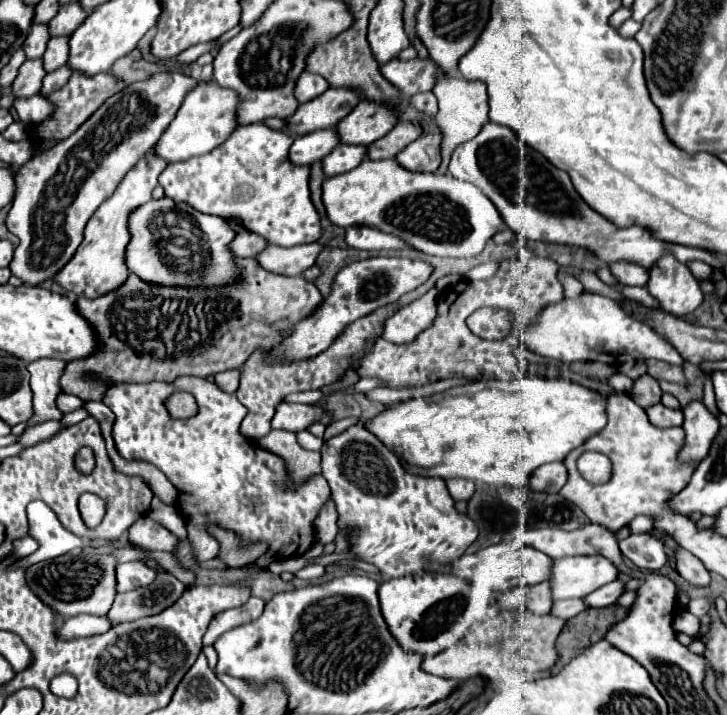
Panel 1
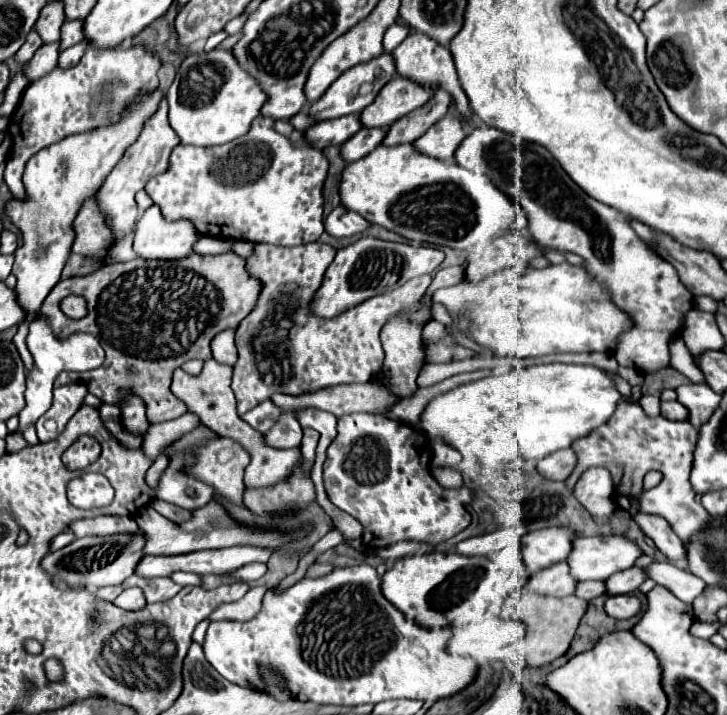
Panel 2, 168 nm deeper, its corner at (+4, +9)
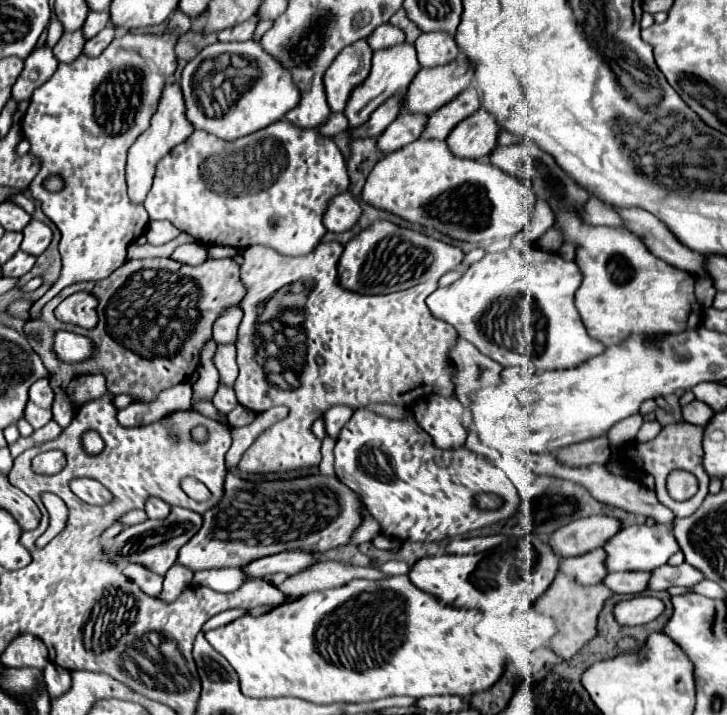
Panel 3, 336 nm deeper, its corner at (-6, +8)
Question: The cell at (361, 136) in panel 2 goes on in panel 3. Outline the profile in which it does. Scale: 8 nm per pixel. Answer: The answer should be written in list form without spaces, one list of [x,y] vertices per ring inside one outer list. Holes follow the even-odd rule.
[[[402,110],[398,114],[398,118],[376,138],[376,148],[384,154],[390,154],[410,142],[414,142],[420,132],[424,130],[426,124],[426,116],[418,116],[418,114],[410,114],[406,110]]]

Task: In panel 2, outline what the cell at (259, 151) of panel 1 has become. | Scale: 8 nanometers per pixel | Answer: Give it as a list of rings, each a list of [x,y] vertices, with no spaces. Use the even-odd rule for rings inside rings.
[[[256,117],[250,131],[230,143],[218,147],[176,145],[170,153],[168,169],[152,177],[144,191],[160,207],[166,221],[188,219],[200,235],[222,237],[250,243],[270,243],[282,247],[296,247],[312,243],[324,233],[324,181],[328,175],[328,159],[322,149],[304,141],[304,133],[294,129],[288,121],[270,117]]]

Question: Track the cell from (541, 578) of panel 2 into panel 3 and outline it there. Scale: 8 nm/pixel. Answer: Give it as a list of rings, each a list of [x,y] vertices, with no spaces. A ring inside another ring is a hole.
[[[598,548],[576,558],[560,560],[560,572],[582,586],[594,586],[600,584],[602,578],[606,576],[606,568],[602,566],[602,562],[604,562],[604,550]]]

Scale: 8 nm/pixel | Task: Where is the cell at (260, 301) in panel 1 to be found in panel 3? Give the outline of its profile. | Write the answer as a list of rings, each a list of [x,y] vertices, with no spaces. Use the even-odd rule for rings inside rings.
[[[172,258],[152,260],[128,260],[114,274],[96,282],[78,282],[64,288],[42,310],[38,322],[24,326],[26,338],[32,350],[42,358],[50,372],[50,386],[54,394],[62,394],[70,378],[80,374],[102,374],[110,394],[128,394],[136,402],[154,402],[156,396],[188,380],[200,364],[204,344],[212,338],[212,324],[228,308],[238,308],[246,296],[246,286],[240,280],[240,266],[232,258],[206,260],[204,264],[190,266]],[[80,290],[92,292],[98,298],[98,324],[92,330],[80,330],[88,338],[94,338],[98,346],[98,358],[94,362],[82,362],[82,366],[62,366],[54,370],[54,352],[50,350],[50,338],[54,330],[68,330],[54,316],[54,308]]]

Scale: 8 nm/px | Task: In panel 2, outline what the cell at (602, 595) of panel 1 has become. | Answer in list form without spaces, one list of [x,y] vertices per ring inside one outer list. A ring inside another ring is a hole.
[[[630,567],[626,571],[620,571],[620,573],[612,575],[606,581],[606,593],[608,595],[634,593],[646,579],[648,579],[648,573],[646,573],[644,567]]]

